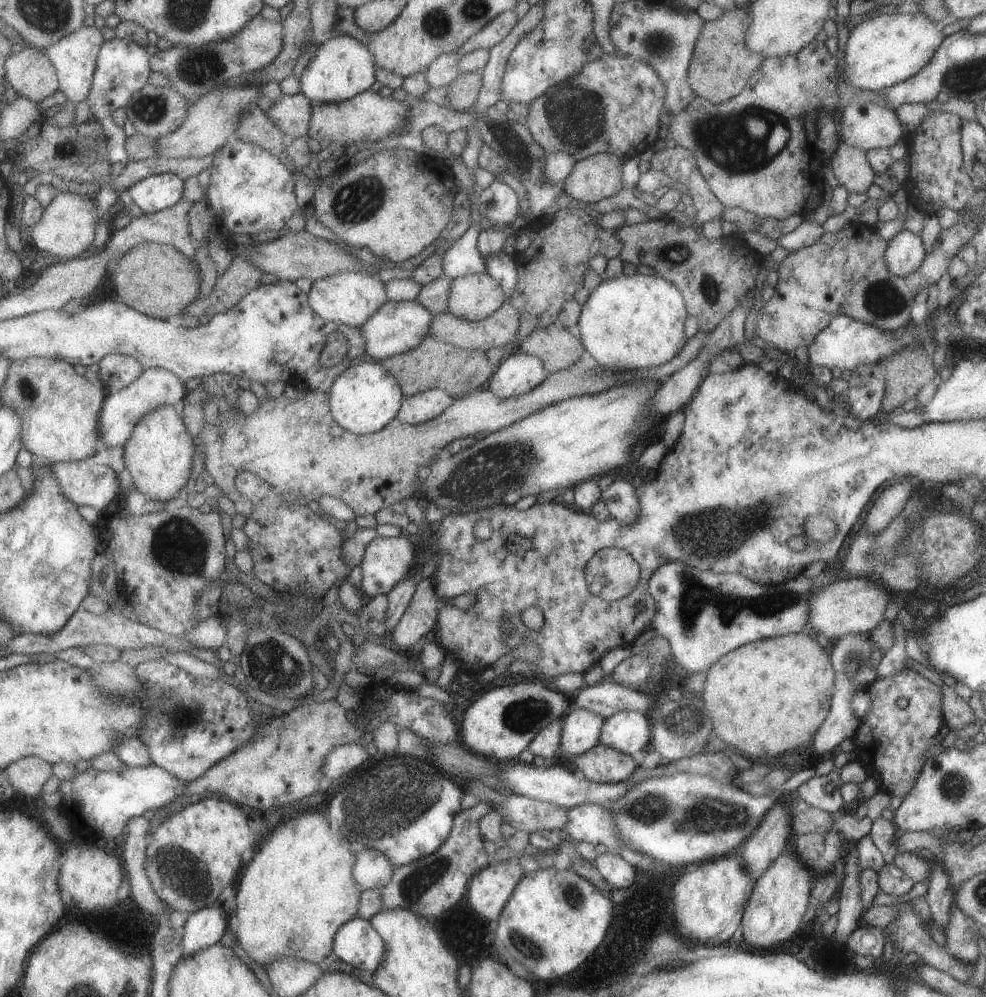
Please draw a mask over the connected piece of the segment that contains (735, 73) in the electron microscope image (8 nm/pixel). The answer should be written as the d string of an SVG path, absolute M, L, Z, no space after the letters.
M741 6L725 9L717 20L704 23L687 71L689 86L697 97L707 99L711 104L725 102L739 94L747 79L762 65L765 58L758 52L750 51L744 43L750 24L748 11Z

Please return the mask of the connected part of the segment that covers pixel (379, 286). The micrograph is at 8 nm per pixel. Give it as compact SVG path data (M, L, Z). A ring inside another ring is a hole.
M345 271L327 279L314 281L312 291L308 293L313 310L325 320L362 327L387 303L387 288L377 276L367 273Z

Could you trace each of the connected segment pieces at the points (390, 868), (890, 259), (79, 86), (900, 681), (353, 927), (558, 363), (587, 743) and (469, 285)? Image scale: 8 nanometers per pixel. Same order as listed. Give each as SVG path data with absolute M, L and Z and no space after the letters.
M365 848L358 853L354 875L362 890L382 889L391 882L396 868L385 852Z
M901 230L885 242L884 263L896 277L915 273L924 259L924 246L917 234Z
M83 26L73 34L66 36L61 42L45 50L57 67L60 78L60 90L66 94L69 101L73 101L78 105L79 102L88 100L92 94L98 59L106 42L105 36L103 36L103 32L99 28Z
M903 668L893 678L878 676L870 683L867 691L870 696L870 711L857 727L856 736L853 738L853 751L857 754L856 760L864 766L866 775L876 782L878 792L887 792L902 799L908 795L924 760L945 749L940 746L946 729L940 707L941 691L939 686L908 668Z
M358 916L337 933L334 953L342 961L375 974L385 960L388 946L372 920Z
M560 324L538 328L520 345L520 349L530 355L540 356L550 374L573 367L586 355L577 333Z
M573 707L564 718L562 755L567 757L587 752L599 742L605 718L586 708Z
M491 273L457 277L452 284L450 312L468 321L482 321L504 306L504 286Z

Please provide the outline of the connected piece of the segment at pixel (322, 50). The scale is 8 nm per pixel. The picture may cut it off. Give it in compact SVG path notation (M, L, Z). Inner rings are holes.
M352 35L335 37L323 43L303 70L301 92L318 103L342 103L362 92L368 91L377 82L376 56L358 38Z

